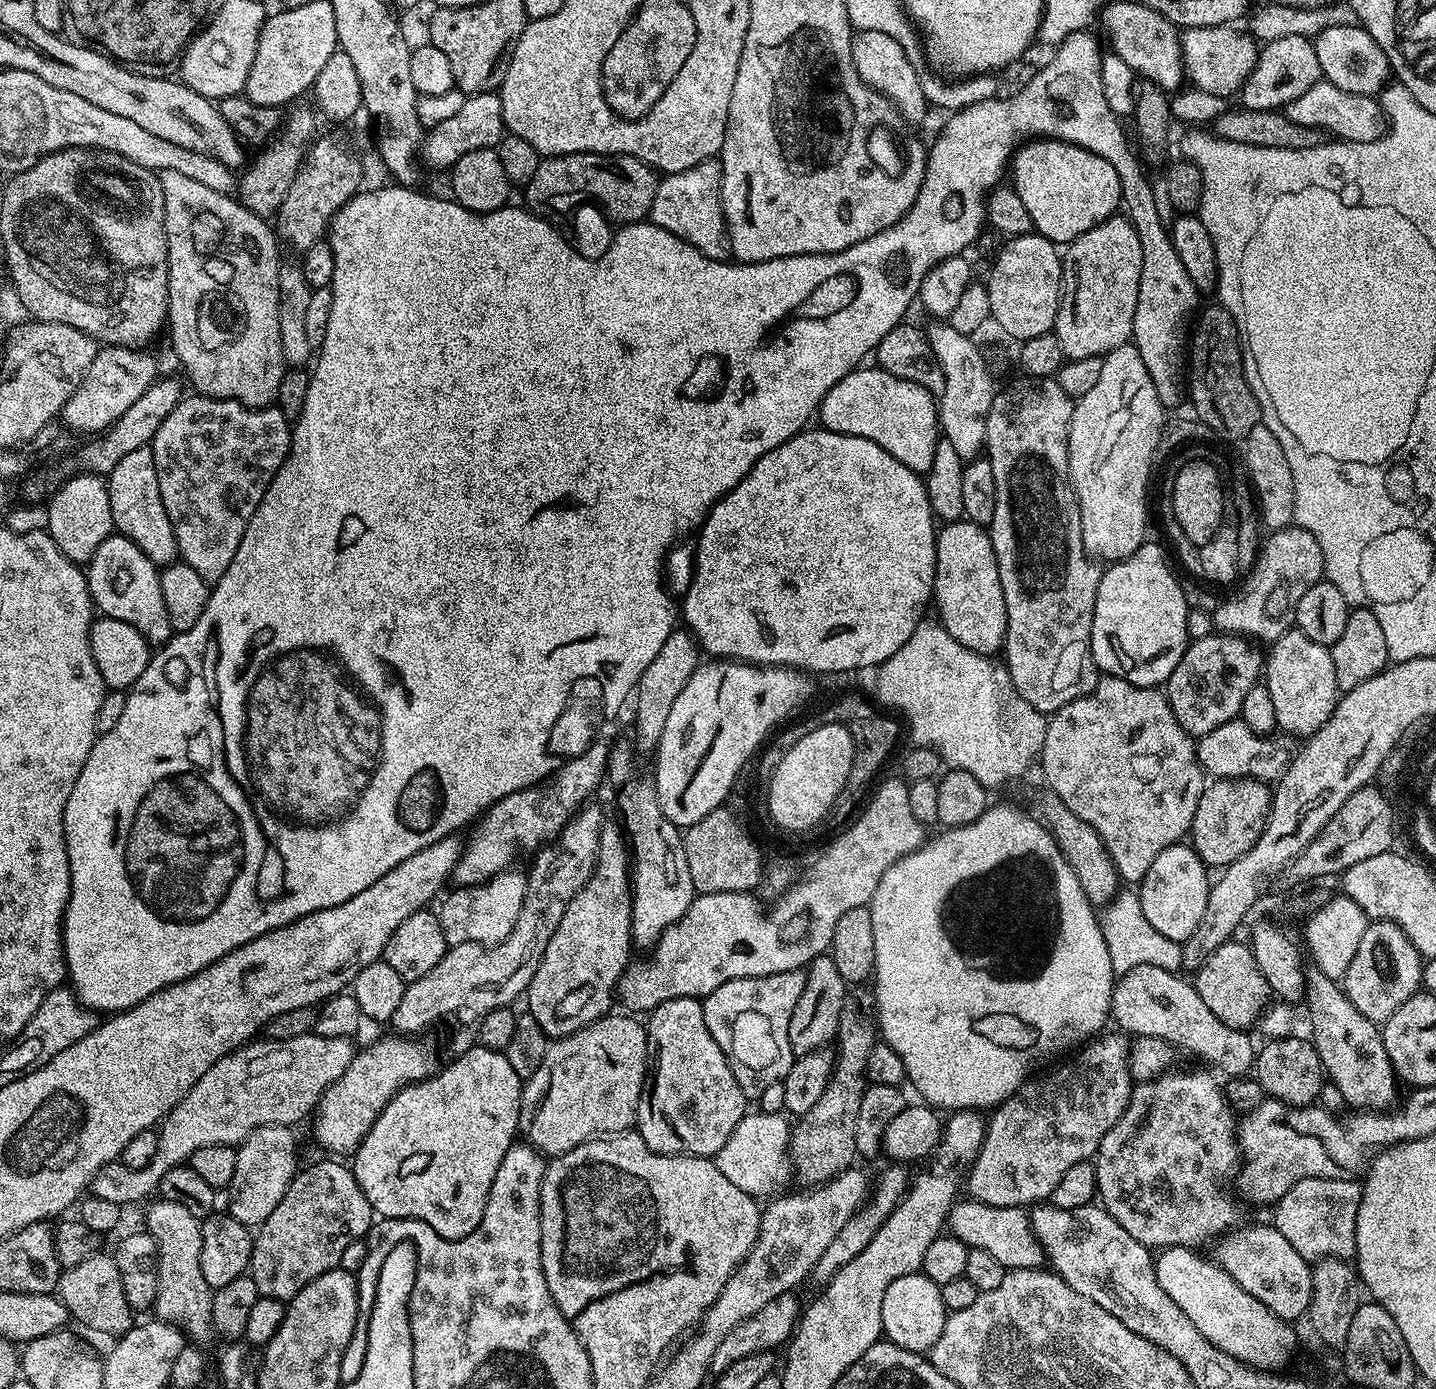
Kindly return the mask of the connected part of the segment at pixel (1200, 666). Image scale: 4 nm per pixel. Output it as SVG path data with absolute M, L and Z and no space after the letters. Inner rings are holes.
M1207 636L1206 638L1191 641L1164 685L1164 693L1174 710L1174 718L1178 719L1178 724L1182 726L1182 730L1186 730L1189 736L1193 738L1210 734L1210 730L1222 726L1226 720L1233 719L1234 705L1238 700L1236 675L1239 674L1240 668L1252 668L1256 663L1259 665L1262 660L1261 653L1260 656L1256 653L1257 645L1247 639L1224 638L1221 640L1224 640L1221 644L1212 644L1214 642L1213 637ZM1204 684L1208 684L1210 689L1208 696L1204 696Z

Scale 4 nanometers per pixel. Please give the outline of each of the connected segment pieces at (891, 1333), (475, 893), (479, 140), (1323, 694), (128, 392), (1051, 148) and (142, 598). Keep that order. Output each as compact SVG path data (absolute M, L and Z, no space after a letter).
M921 1271L898 1278L898 1282L890 1282L886 1298L882 1298L883 1335L902 1350L931 1353L934 1342L942 1338L942 1326L946 1326L950 1315L944 1307L940 1289L941 1285L926 1278Z
M516 871L498 872L482 884L453 887L453 892L439 901L440 925L449 946L454 944L491 946L507 938L510 930L514 930L514 922L518 922L518 914L524 905L528 885L527 875L523 871Z
M473 92L465 95L461 108L446 122L438 122L425 135L422 145L422 160L432 168L451 170L462 158L462 154L470 154L470 150L495 148L506 135L502 102L496 92Z
M1289 630L1277 640L1271 641L1269 648L1272 649L1268 656L1266 652L1263 679L1274 702L1276 727L1281 733L1289 732L1292 736L1312 736L1328 721L1341 695L1334 678L1334 658L1329 645L1310 642L1310 638L1306 638L1306 634L1299 630Z
M121 344L97 347L94 362L90 362L90 370L86 370L78 390L70 394L62 413L62 420L69 424L67 427L73 433L103 433L118 418L122 418L122 414L126 414L126 410L130 410L130 406L134 406L142 394L146 394L158 373L155 358L144 351L148 350L139 347L124 348Z
M1033 138L1021 144L1010 161L1010 180L1018 198L1022 198L1022 206L1026 206L1026 214L1032 219L1033 229L1057 246L1071 244L1086 234L1086 230L1117 215L1119 208L1116 207L1122 204L1118 170L1114 170L1114 166L1110 166L1110 162L1102 158L1099 152L1091 152L1078 144L1067 144L1061 140Z
M119 534L107 536L86 565L88 592L92 595L93 605L103 615L134 626L134 630L141 632L152 646L163 646L174 635L170 614L166 614L166 601L162 599L160 574L157 564L150 562L130 538Z

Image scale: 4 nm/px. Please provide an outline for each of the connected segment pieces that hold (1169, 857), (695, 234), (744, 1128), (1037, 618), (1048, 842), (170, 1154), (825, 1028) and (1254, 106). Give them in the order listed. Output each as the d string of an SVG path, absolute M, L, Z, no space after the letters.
M1191 843L1171 844L1154 862L1150 870L1138 885L1138 895L1142 902L1142 914L1146 914L1146 922L1164 934L1166 938L1183 942L1194 934L1198 922L1202 922L1202 914L1206 910L1206 898L1210 887L1209 869L1200 860Z
M719 159L704 160L690 170L665 175L655 192L649 219L662 226L676 237L690 242L698 251L711 260L725 261L728 256L727 228L721 209L721 164Z
M749 1111L742 1122L734 1126L734 1134L726 1138L726 1144L716 1152L718 1170L722 1170L738 1190L746 1190L757 1198L772 1198L788 1179L793 1179L794 1165L788 1155L790 1124L784 1118L774 1112Z
M1051 376L1020 378L1017 384L1001 387L995 393L984 442L986 458L994 466L994 486L998 486L990 535L1006 598L1008 632L1004 635L1002 660L1016 693L1034 710L1045 714L1082 698L1094 690L1098 679L1092 657L1092 623L1101 569L1084 551L1080 507L1068 478L1068 431L1073 403Z
M993 803L974 822L941 831L941 836L936 836L933 840L931 837L918 851L906 854L901 860L894 862L894 866L890 866L890 870L886 870L886 874L882 874L882 882L878 882L878 890L874 890L872 895L870 907L872 909L872 921L874 922L874 981L876 980L876 1016L874 1015L874 1020L878 1025L878 1032L882 1037L883 1043L889 1044L894 1050L894 1054L898 1054L898 1058L902 1058L902 1066L904 1067L907 1083L909 1085L912 1083L916 1087L916 1092L920 1095L917 1097L923 1103L937 1110L945 1110L944 1108L948 1108L947 1110L995 1109L1003 1100L1011 1098L1024 1085L1024 1081L1029 1079L1030 1071L1028 1072L1028 1068L1042 1063L1043 1060L1050 1059L1051 1056L1058 1055L1059 1052L1065 1051L1064 1053L1067 1053L1069 1050L1083 1045L1085 1042L1093 1039L1103 1029L1100 1027L1106 1022L1109 1023L1110 1020L1114 973L1110 966L1110 950L1106 950L1106 942L1100 929L1097 909L1087 900L1082 886L1079 885L1078 876L1076 876L1070 862L1064 856L1063 850L1059 848L1058 842L1044 824L1035 815L1032 816L1027 816L1022 809L1015 808L1012 804Z
M315 1034L274 1040L269 1038L256 1038L251 1042L239 1047L235 1052L226 1054L218 1062L194 1082L194 1086L172 1107L171 1112L164 1117L158 1128L158 1154L150 1158L145 1168L125 1168L119 1162L113 1162L101 1168L92 1177L90 1185L91 1195L98 1198L106 1198L106 1202L115 1204L139 1205L146 1196L159 1189L166 1170L181 1167L192 1157L194 1150L202 1146L214 1146L226 1144L229 1146L239 1145L255 1128L261 1128L267 1124L287 1124L296 1126L303 1116L311 1117L314 1109L320 1102L324 1091L345 1072L355 1056L355 1047L352 1048L351 1039L322 1038Z
M831 955L816 956L807 965L804 978L802 998L798 998L798 1006L794 1006L794 1014L790 1014L790 1046L793 1057L799 1058L811 1051L827 1048L837 1039L840 1030L840 1018L846 1011L844 999L850 992L842 974L838 974L838 966L834 966Z
M1290 36L1269 40L1259 49L1254 70L1250 70L1244 87L1238 93L1238 100L1250 111L1284 110L1321 78L1316 45L1311 39Z

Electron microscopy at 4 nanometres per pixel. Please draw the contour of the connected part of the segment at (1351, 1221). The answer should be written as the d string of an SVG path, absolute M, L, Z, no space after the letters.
M1302 1178L1274 1205L1274 1225L1306 1261L1328 1257L1351 1261L1356 1255L1356 1219L1361 1185L1352 1178Z

